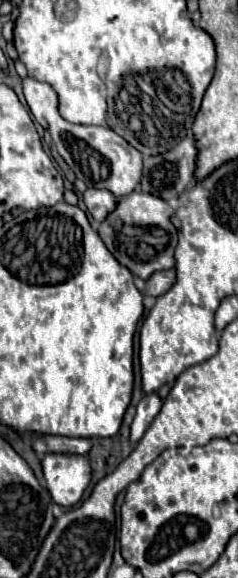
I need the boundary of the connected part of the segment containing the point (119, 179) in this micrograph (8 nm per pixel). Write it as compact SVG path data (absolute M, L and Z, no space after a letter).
M26 76L22 80L22 88L36 122L50 132L56 150L78 180L82 180L88 188L106 188L116 198L134 192L142 178L142 154L136 148L132 148L124 138L106 126L84 126L64 120L58 114L58 96L50 84Z

